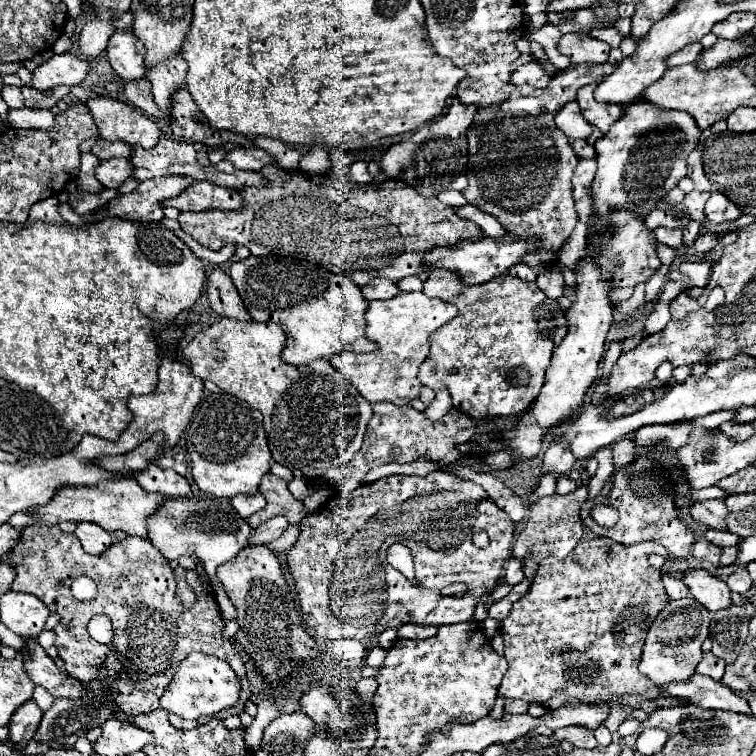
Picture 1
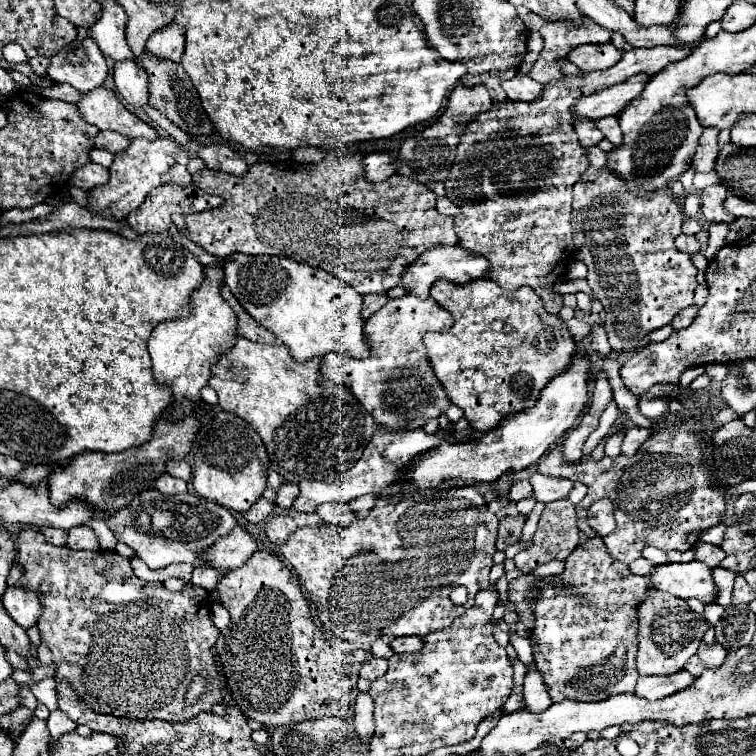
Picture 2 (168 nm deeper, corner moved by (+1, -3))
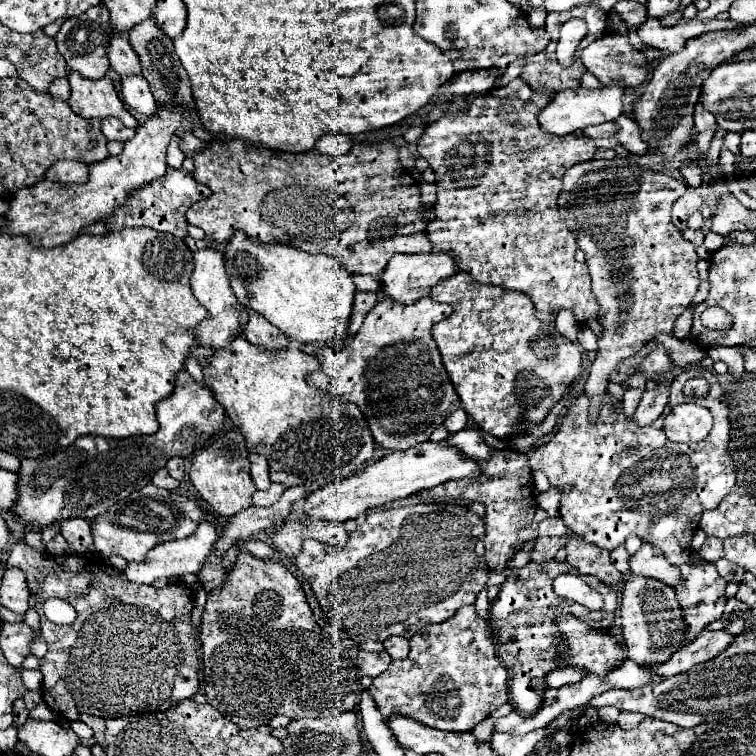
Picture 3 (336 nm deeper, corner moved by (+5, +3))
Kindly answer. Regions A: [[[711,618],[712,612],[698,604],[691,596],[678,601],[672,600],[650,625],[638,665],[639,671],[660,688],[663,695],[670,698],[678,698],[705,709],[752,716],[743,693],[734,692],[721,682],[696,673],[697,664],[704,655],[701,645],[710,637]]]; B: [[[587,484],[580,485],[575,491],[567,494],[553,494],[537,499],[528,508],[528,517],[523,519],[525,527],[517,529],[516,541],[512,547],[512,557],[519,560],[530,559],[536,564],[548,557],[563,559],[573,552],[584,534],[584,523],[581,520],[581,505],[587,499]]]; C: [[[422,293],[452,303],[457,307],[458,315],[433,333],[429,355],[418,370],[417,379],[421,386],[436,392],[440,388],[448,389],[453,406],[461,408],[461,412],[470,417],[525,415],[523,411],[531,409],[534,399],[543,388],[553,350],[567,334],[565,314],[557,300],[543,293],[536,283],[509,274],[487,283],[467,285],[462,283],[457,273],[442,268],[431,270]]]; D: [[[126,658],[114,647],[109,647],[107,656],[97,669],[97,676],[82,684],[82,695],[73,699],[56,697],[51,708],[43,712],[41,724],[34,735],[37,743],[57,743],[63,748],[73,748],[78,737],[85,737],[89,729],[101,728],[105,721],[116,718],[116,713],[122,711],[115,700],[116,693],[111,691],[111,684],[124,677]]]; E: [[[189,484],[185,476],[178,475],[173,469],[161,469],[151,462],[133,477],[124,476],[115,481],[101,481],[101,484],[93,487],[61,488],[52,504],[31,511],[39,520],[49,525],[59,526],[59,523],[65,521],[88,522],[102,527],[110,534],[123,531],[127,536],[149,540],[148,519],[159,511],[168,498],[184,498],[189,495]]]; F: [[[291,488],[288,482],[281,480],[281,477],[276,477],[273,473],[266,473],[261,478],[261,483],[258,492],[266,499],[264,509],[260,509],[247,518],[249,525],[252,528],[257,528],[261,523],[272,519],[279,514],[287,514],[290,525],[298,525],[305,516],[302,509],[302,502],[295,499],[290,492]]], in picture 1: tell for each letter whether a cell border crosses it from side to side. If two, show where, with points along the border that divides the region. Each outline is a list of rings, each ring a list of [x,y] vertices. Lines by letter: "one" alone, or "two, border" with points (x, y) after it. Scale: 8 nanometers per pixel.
A: two, border (695, 672), (689, 680), (682, 683), (667, 683), (660, 688)
B: one
C: one
D: one
E: two, border (134, 475), (136, 482), (147, 492), (160, 493), (167, 498)
F: one

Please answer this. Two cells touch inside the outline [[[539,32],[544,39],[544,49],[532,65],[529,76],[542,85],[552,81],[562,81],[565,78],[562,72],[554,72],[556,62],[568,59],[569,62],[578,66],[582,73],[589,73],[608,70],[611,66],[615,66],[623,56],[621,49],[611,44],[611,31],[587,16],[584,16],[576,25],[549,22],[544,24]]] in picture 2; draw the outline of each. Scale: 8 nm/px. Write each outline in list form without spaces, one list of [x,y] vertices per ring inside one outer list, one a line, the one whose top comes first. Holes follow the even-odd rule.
[[[587,16],[576,25],[549,22],[539,32],[544,39],[544,49],[532,65],[529,76],[542,85],[565,78],[562,72],[554,72],[554,64],[567,59],[572,49],[584,44],[611,42],[611,31]]]
[[[611,42],[605,44],[584,44],[572,49],[567,59],[580,68],[582,73],[608,70],[615,66],[623,53]]]

